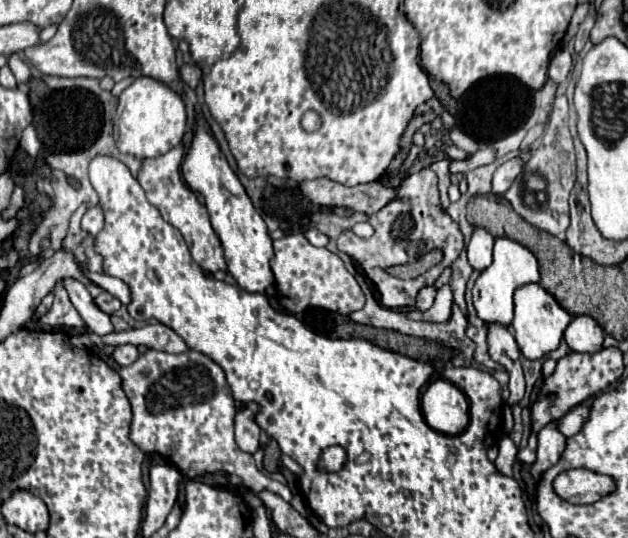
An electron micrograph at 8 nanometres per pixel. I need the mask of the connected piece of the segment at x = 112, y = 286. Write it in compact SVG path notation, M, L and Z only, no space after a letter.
M85 270L85 276L91 282L99 284L103 290L107 290L111 296L115 296L117 300L121 300L121 304L129 304L129 288L119 278L113 278L113 276L107 276L107 274L93 274L89 270Z

